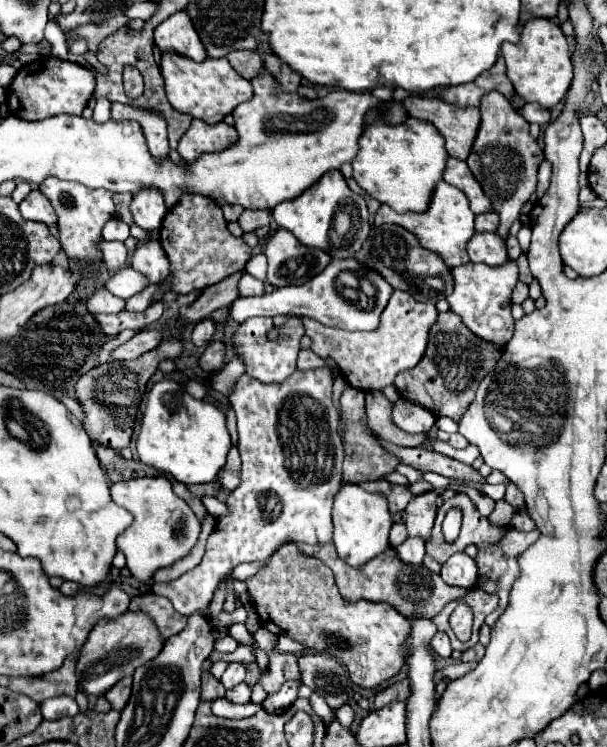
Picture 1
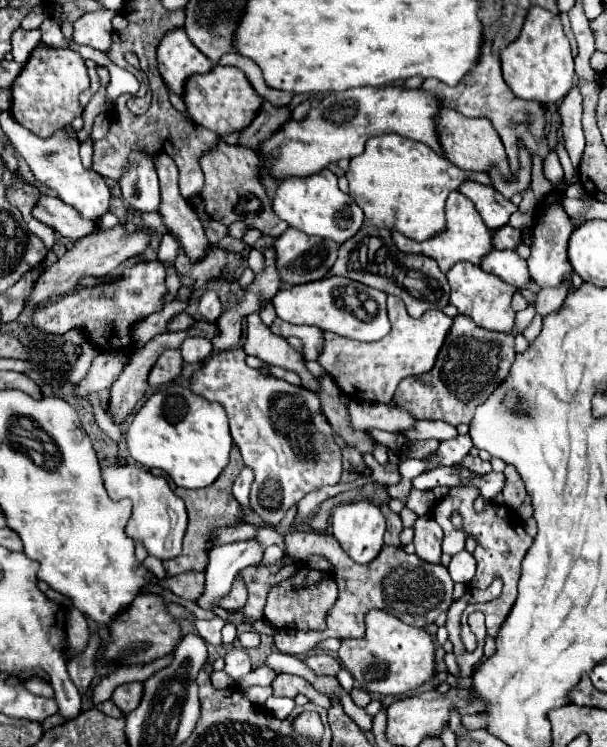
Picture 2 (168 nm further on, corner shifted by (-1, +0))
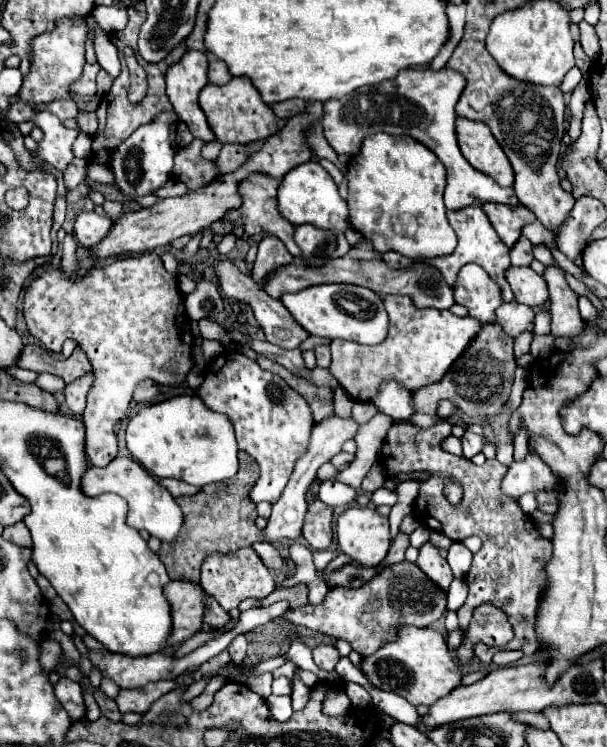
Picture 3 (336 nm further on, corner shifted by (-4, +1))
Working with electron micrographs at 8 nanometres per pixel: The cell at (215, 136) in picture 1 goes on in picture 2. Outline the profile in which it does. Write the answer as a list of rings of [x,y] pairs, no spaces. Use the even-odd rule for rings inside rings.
[[[220,137],[218,145],[214,145],[210,153],[204,153],[200,157],[200,169],[206,177],[206,185],[200,197],[204,199],[204,207],[212,219],[224,225],[232,225],[240,219],[250,227],[260,229],[268,237],[280,237],[288,229],[286,221],[278,219],[270,207],[266,189],[258,177],[258,155],[252,149],[242,149],[242,145],[230,145]]]

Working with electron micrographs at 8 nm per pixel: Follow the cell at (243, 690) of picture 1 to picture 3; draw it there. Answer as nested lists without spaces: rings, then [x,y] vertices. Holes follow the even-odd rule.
[[[279,676],[273,680],[273,694],[285,694],[291,696],[291,680],[285,676]]]

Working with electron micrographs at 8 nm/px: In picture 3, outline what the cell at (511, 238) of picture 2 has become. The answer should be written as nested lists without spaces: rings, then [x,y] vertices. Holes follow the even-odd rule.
[[[521,238],[513,248],[511,248],[511,264],[513,266],[529,266],[533,262],[533,248],[527,238]]]

